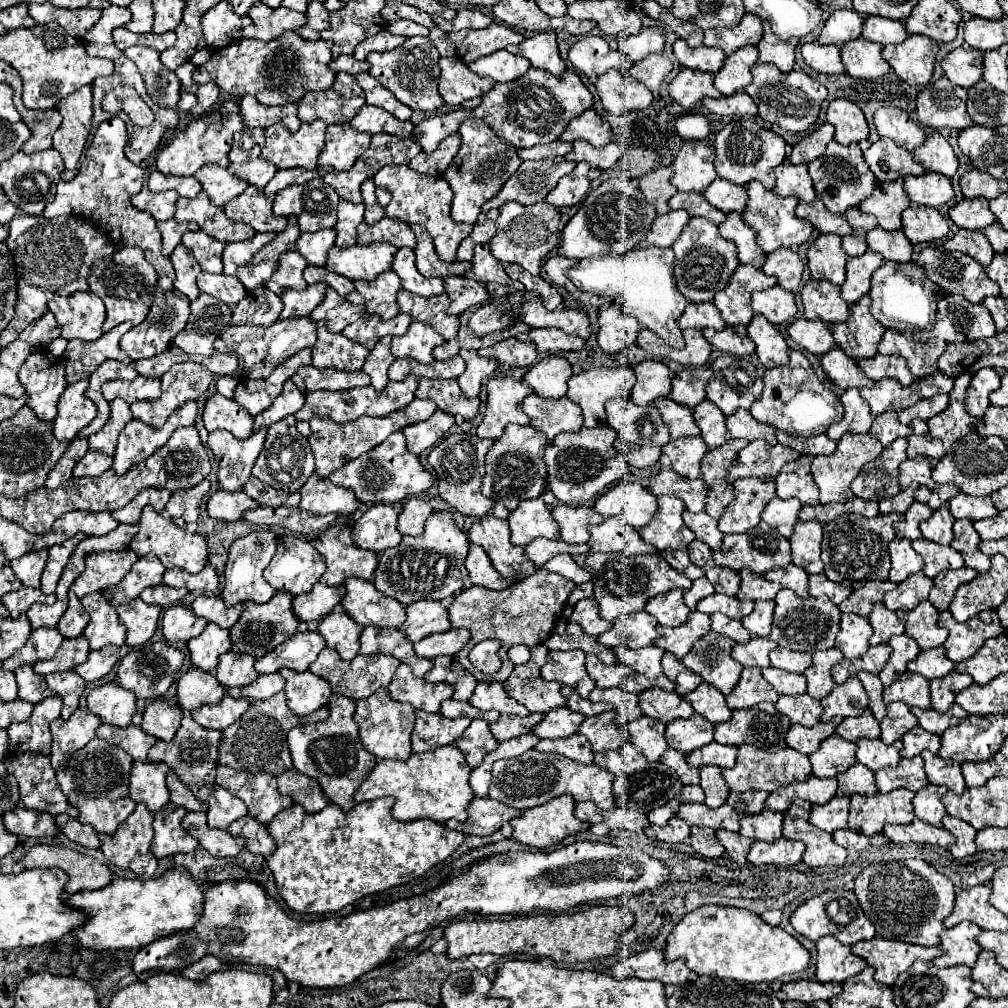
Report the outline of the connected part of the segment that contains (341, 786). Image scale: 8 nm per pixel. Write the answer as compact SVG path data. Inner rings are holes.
M333 694L329 698L329 718L325 722L317 724L301 724L295 726L287 734L293 768L301 774L307 774L309 778L317 780L323 794L329 798L329 802L337 804L341 810L343 806L355 806L353 792L359 788L359 784L369 776L369 772L375 768L377 760L373 754L369 754L357 732L357 724L353 722L355 702L349 698L341 698Z

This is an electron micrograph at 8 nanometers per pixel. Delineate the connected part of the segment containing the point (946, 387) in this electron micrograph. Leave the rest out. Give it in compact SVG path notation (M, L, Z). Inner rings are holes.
M939 372L939 380L937 378L925 378L915 382L913 386L901 386L899 382L895 382L893 378L883 378L879 382L875 382L873 388L861 388L861 396L863 400L871 406L871 412L883 414L887 410L899 412L905 408L911 408L915 402L923 400L923 398L931 398L937 392L939 394L947 394L953 388L953 378Z

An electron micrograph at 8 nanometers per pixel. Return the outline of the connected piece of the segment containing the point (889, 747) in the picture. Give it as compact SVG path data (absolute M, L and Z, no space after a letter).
M879 738L877 740L859 740L857 742L857 762L867 766L869 770L877 772L881 768L899 764L901 748L903 748L901 742L883 744Z

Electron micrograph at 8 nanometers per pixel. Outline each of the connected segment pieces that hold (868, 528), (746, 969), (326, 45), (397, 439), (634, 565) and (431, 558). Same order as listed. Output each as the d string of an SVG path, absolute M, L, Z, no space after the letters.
M897 512L879 514L873 520L855 514L841 514L833 522L825 524L823 542L821 542L821 558L827 564L825 576L851 590L863 588L871 580L887 580L891 568L887 544L895 538L893 522L897 520L901 520L901 514Z
M709 904L709 906L701 906L693 912L685 914L681 918L681 922L667 936L665 960L671 962L677 958L685 958L687 966L693 972L705 974L705 976L731 978L737 982L773 982L785 974L797 974L797 972L807 970L811 954L791 934L787 934L781 926L771 926L771 924L763 922L761 916L757 916L751 910L735 908L735 906Z
M285 30L279 38L269 42L259 42L243 38L223 50L215 50L211 60L199 66L193 74L197 84L215 80L221 90L231 96L255 96L261 104L267 106L285 106L297 104L305 92L319 92L333 86L335 74L329 70L331 62L331 42L327 40L303 40L299 34Z
M401 432L391 434L383 444L375 446L375 450L361 454L359 458L351 460L345 468L335 470L335 474L331 474L329 480L337 486L351 488L361 502L373 502L373 504L375 502L397 504L409 496L429 490L433 484L431 472L419 462L419 458L415 454L411 454L407 450L405 436Z
M589 554L587 560L587 570L591 572L591 582L593 582L593 598L599 604L599 614L603 620L613 622L615 618L629 614L629 612L639 612L647 604L647 600L665 594L667 590L673 588L683 588L687 590L691 586L691 580L679 570L675 570L671 564L663 562L659 554L647 554L647 556L625 556L625 554Z
M435 512L427 518L421 536L403 536L399 546L377 556L379 564L373 584L385 596L399 600L401 606L409 606L417 600L443 600L453 596L463 588L463 578L467 576L467 546L467 534L455 526L451 512Z

